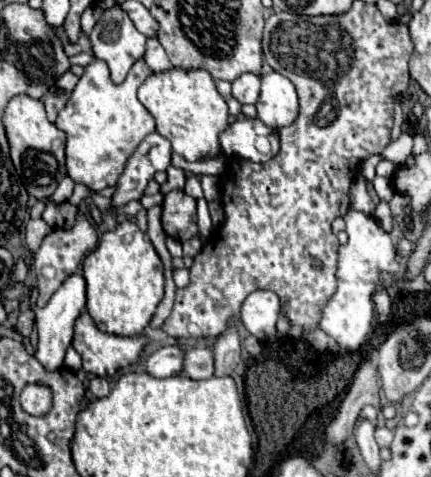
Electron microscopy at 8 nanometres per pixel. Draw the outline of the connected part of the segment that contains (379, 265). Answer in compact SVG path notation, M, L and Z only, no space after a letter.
M348 210L344 216L348 242L338 250L338 290L328 300L326 310L320 318L320 328L330 334L342 348L358 350L368 334L372 332L372 294L378 288L380 272L398 272L400 262L396 258L396 248L390 240L390 234L376 222L374 216L368 216L358 210Z

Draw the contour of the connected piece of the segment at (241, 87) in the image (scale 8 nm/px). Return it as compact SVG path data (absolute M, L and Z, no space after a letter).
M244 72L242 76L238 76L232 82L232 96L240 104L256 104L258 96L260 96L260 86L262 86L262 80L258 74Z

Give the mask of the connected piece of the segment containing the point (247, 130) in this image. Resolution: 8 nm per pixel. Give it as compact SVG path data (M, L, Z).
M258 118L234 120L220 134L220 148L226 156L248 158L252 162L266 162L270 156L276 156L278 130L268 128Z

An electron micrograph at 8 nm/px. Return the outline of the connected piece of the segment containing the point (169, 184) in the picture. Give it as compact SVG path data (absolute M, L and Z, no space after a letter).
M170 166L170 168L166 170L166 174L168 174L168 180L160 186L160 192L162 192L162 194L172 192L172 190L180 190L180 188L184 188L186 176L184 176L184 170L182 170L182 168Z

